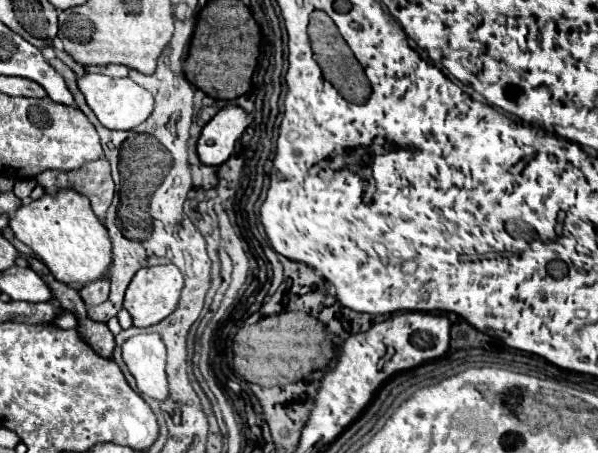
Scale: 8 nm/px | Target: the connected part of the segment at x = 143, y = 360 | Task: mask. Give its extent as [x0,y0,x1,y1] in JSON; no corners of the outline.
[123,334,169,398]

